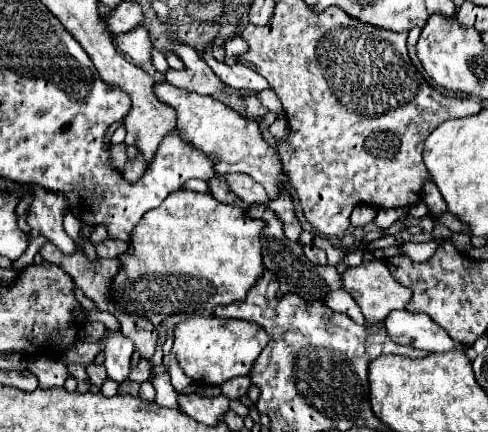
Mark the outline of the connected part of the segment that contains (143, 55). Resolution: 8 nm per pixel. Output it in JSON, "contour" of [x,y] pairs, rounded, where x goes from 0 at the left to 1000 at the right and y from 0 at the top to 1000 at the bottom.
{"contour":[[[295,60],[275,65],[270,74],[250,74],[250,79],[230,79],[230,93],[238,97],[238,111],[270,134],[275,144],[307,144],[307,120],[311,120],[311,97],[307,79]]]}

